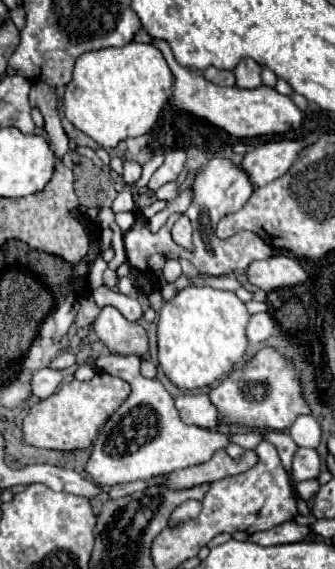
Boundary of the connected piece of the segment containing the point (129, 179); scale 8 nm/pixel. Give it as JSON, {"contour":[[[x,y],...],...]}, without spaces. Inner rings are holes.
{"contour":[[[124,161],[123,180],[127,184],[135,183],[139,180],[142,174],[142,167],[136,162]]]}

